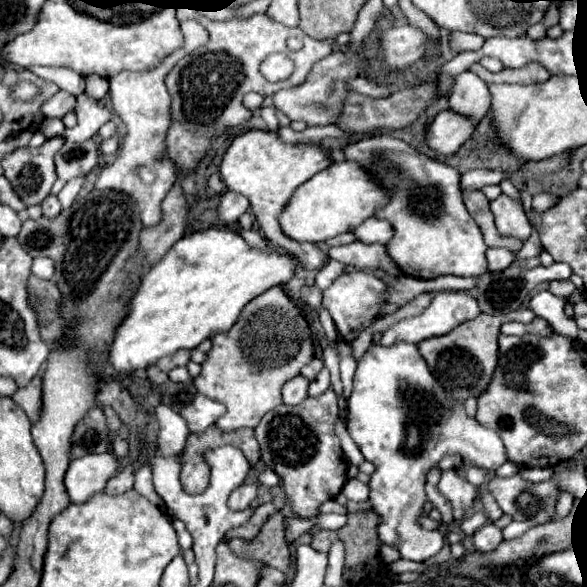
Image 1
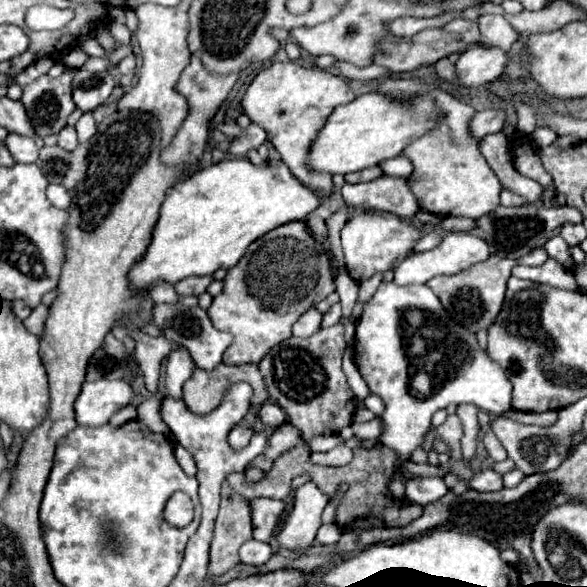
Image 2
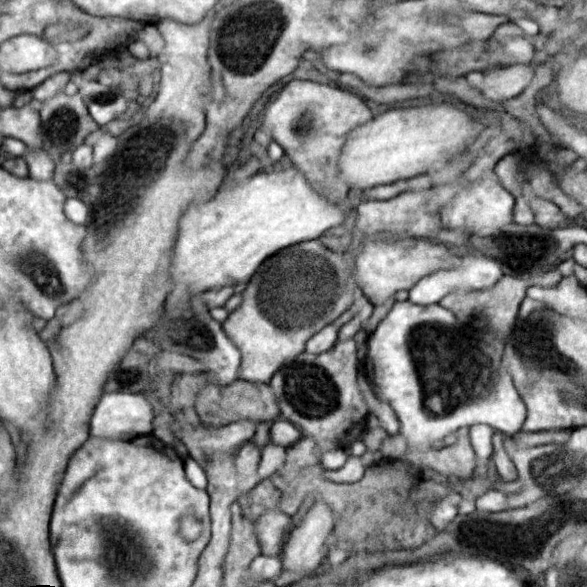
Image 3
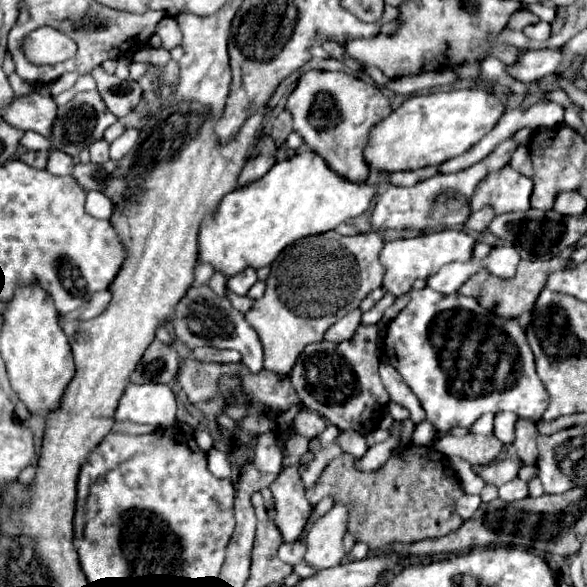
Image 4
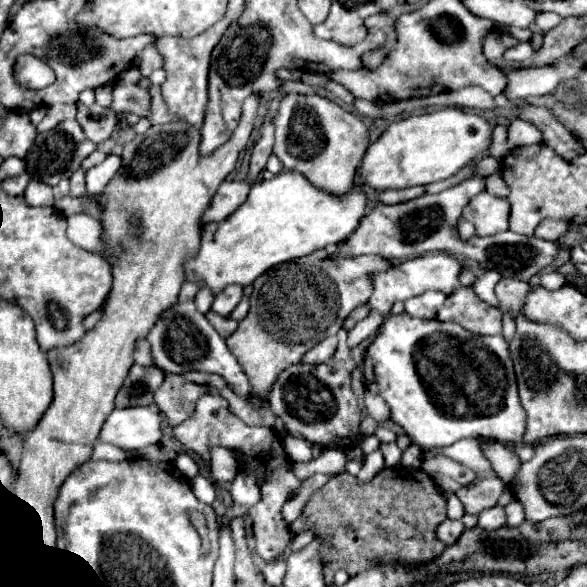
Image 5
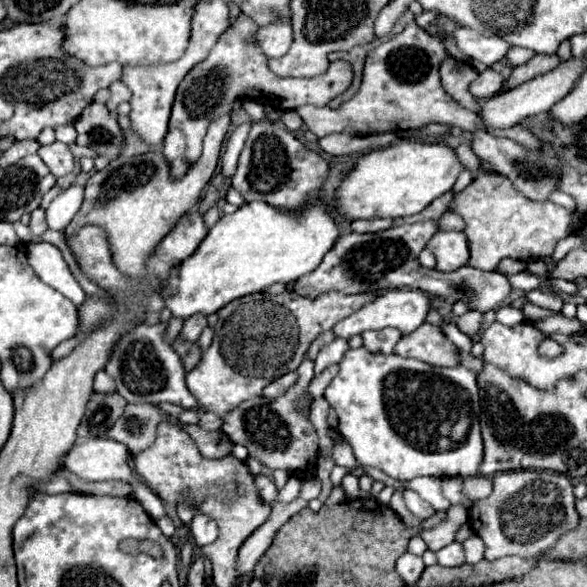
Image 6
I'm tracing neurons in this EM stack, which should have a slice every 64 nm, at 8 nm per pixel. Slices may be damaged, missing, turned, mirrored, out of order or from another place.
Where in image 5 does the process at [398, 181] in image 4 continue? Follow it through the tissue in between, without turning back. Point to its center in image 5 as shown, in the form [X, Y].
[389, 197]

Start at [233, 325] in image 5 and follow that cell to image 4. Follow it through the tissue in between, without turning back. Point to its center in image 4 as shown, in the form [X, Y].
[242, 303]

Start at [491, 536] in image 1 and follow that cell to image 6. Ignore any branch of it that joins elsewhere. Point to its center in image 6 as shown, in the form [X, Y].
[449, 556]

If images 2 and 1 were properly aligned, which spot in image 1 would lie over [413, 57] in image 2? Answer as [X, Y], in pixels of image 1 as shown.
[393, 118]

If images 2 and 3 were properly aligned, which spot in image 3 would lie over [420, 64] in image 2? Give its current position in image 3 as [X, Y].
[438, 83]

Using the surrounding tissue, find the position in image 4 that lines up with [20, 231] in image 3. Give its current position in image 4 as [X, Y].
[40, 225]

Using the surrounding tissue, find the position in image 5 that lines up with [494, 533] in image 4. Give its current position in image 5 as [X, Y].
[476, 556]

